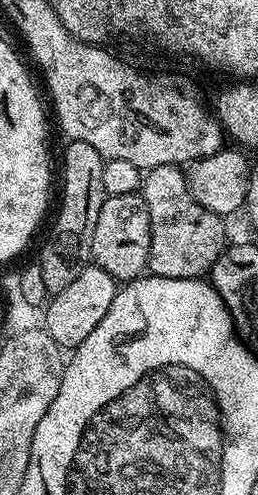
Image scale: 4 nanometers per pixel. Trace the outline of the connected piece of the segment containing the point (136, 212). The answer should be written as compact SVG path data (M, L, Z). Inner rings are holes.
M140 191L106 196L99 206L95 234L91 238L91 260L119 282L137 279L148 269L151 250L151 218Z

